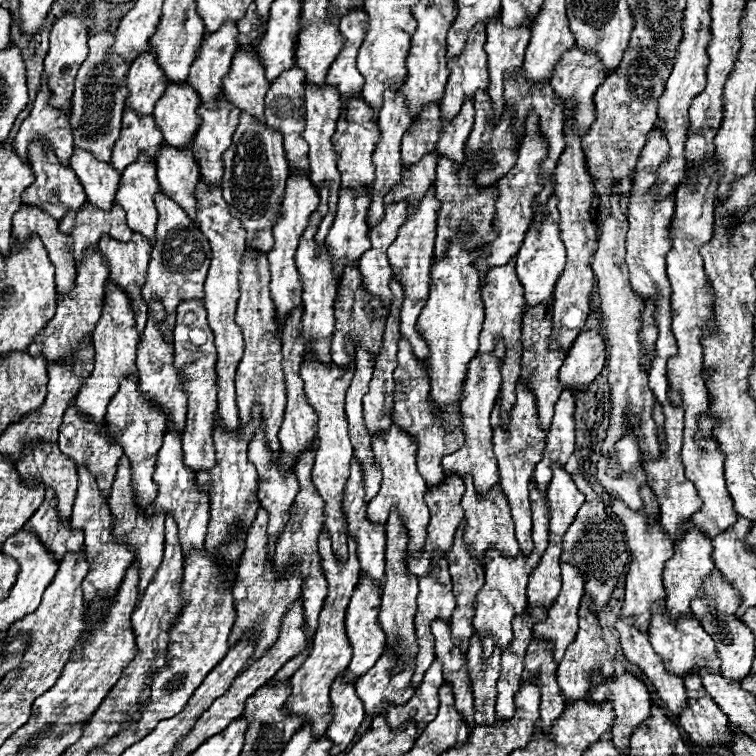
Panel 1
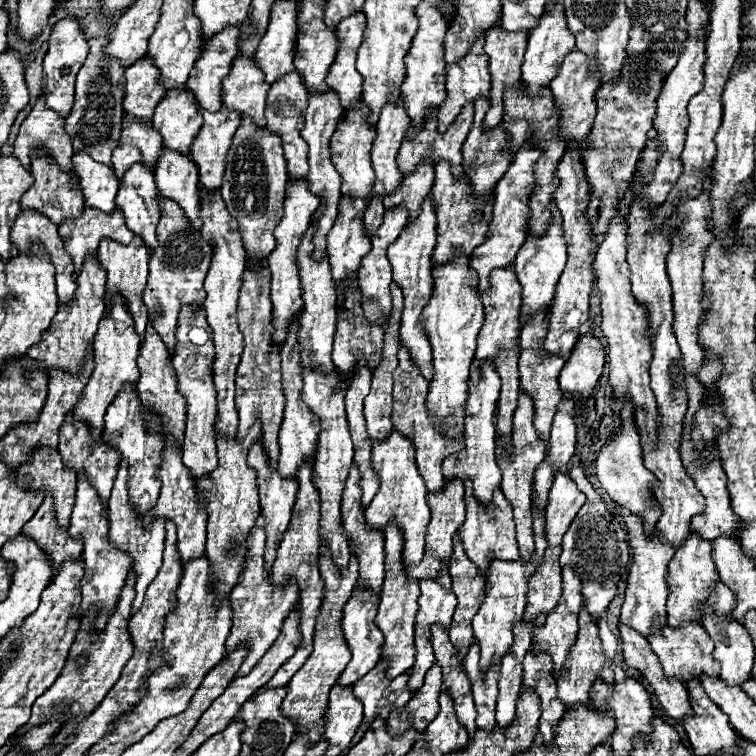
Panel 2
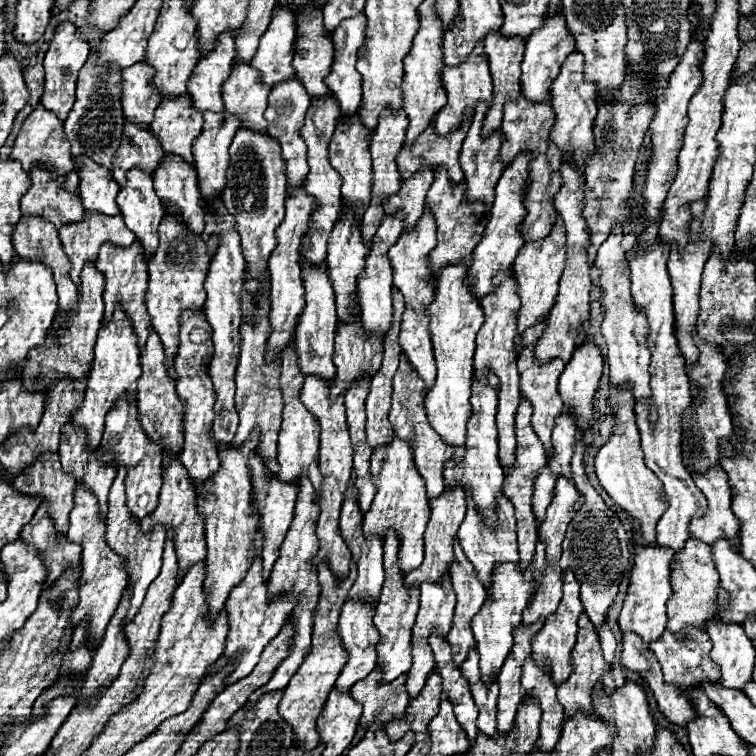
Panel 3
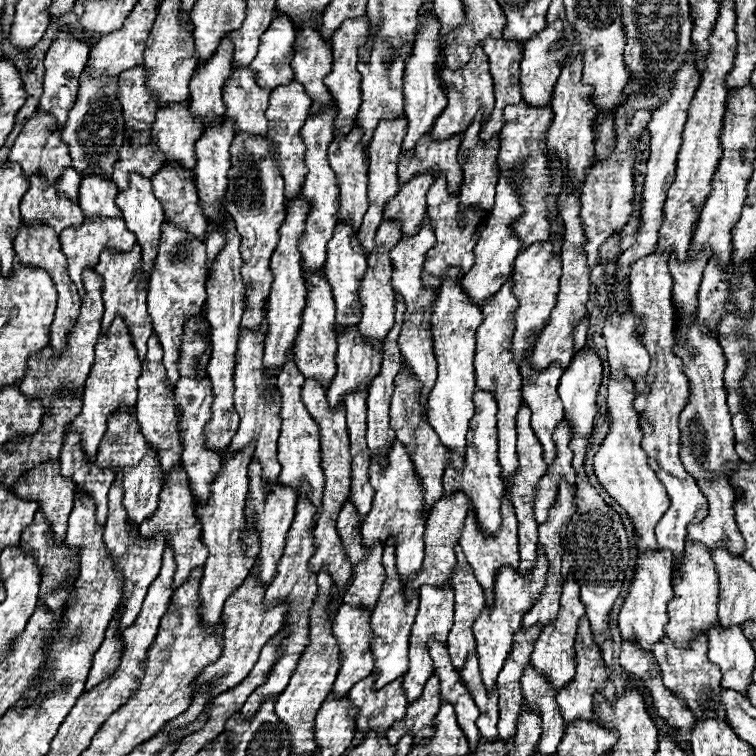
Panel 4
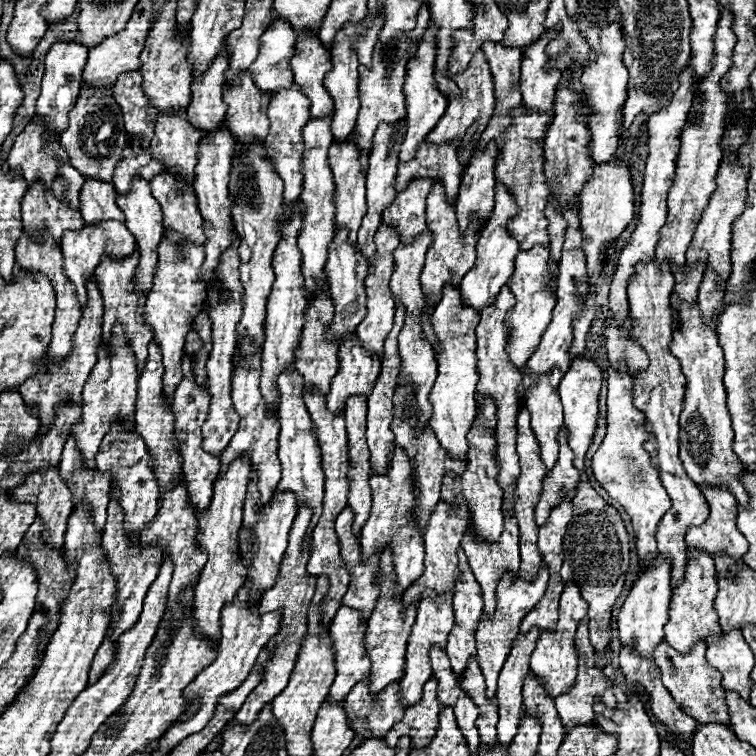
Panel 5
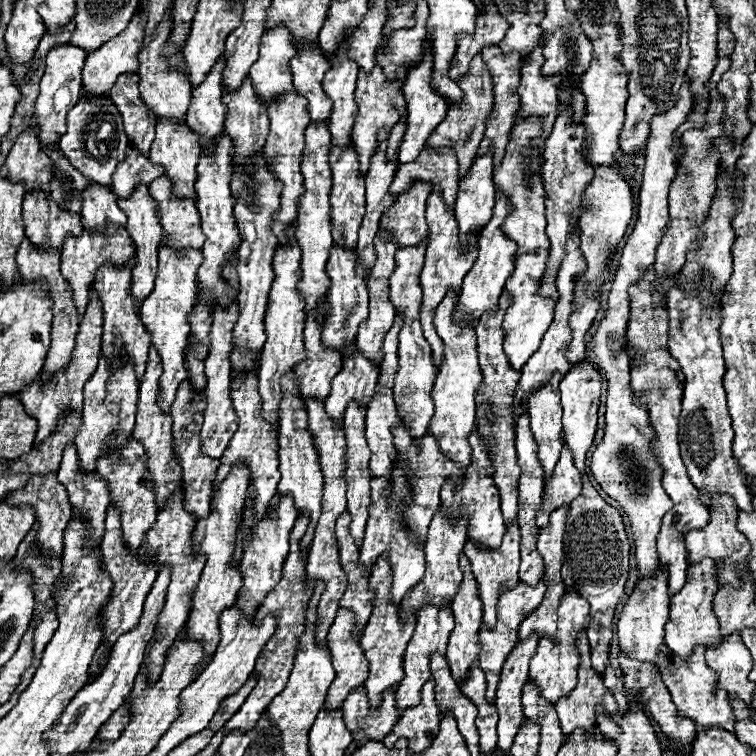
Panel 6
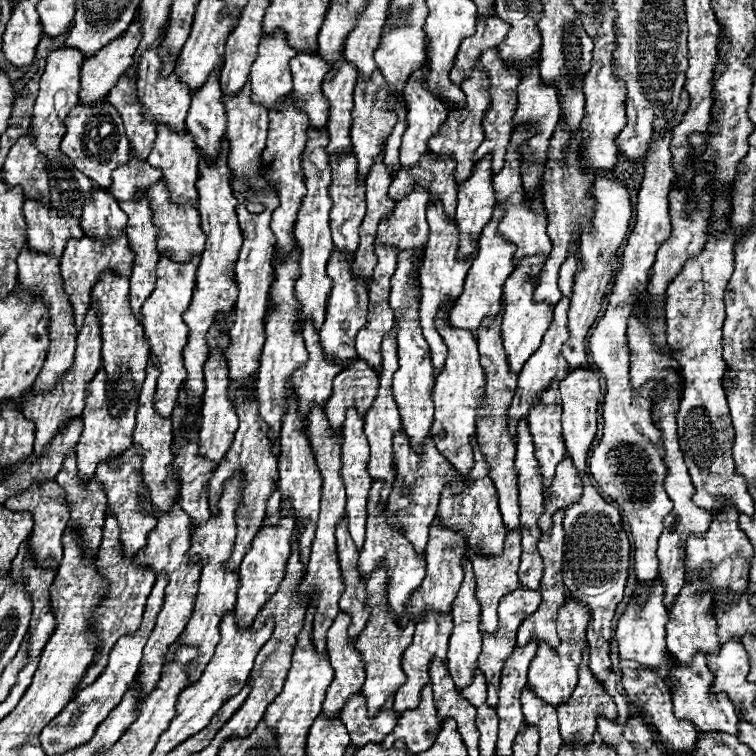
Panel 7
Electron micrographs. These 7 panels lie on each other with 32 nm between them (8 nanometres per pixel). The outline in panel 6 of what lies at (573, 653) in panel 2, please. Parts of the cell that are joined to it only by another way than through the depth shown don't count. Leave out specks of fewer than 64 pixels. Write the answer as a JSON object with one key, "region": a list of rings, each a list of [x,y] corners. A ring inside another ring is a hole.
{"region":[[[586,628],[578,634],[578,650],[580,650],[580,666],[578,666],[578,684],[576,688],[556,702],[556,712],[562,724],[564,736],[568,736],[576,728],[592,730],[596,726],[596,704],[608,704],[598,700],[606,694],[604,678],[592,668],[592,652],[586,636]]]}

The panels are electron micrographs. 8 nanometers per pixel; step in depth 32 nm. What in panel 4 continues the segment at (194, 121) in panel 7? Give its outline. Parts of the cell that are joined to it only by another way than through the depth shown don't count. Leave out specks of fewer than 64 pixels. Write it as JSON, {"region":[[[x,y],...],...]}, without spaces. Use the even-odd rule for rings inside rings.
{"region":[[[224,34],[224,38],[220,40],[220,46],[210,56],[210,60],[202,62],[194,70],[194,76],[190,80],[190,110],[192,110],[192,114],[200,116],[206,122],[206,114],[222,116],[226,112],[224,102],[222,102],[222,86],[230,78],[230,72],[232,72],[232,40],[228,34]]]}

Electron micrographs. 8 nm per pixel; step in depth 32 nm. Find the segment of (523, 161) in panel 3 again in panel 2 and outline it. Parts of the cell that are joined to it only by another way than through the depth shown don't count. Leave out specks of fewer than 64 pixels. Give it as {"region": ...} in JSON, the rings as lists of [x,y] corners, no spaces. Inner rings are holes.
{"region":[[[524,144],[516,152],[516,160],[512,168],[498,180],[496,184],[496,198],[494,198],[494,218],[490,222],[490,240],[486,240],[482,246],[474,250],[474,258],[470,266],[478,272],[478,290],[484,292],[488,288],[488,276],[494,268],[504,268],[508,266],[514,258],[520,246],[526,240],[526,228],[528,228],[528,218],[530,218],[530,196],[534,194],[536,188],[536,178],[534,178],[534,164],[540,158],[542,148],[536,144]]]}

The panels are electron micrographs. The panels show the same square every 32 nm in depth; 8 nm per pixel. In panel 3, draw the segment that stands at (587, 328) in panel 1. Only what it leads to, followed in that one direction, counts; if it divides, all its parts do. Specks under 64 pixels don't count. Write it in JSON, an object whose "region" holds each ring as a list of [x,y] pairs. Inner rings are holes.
{"region":[[[586,336],[560,374],[558,390],[564,404],[570,404],[578,428],[588,428],[592,418],[592,398],[602,376],[602,366],[604,358],[600,346]]]}

